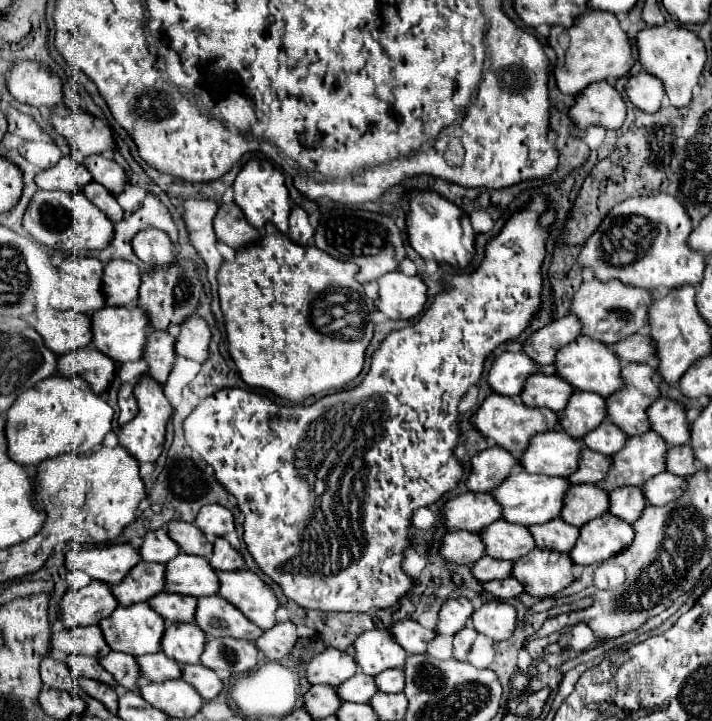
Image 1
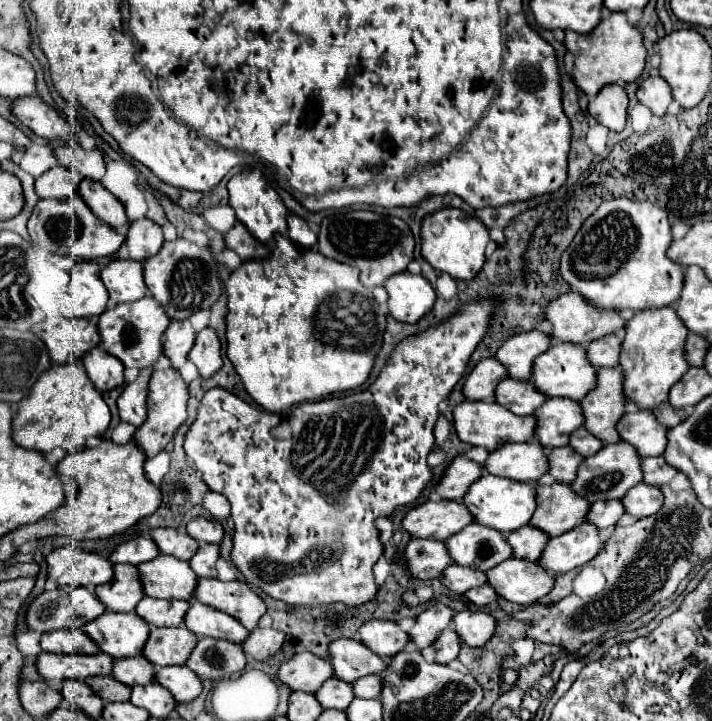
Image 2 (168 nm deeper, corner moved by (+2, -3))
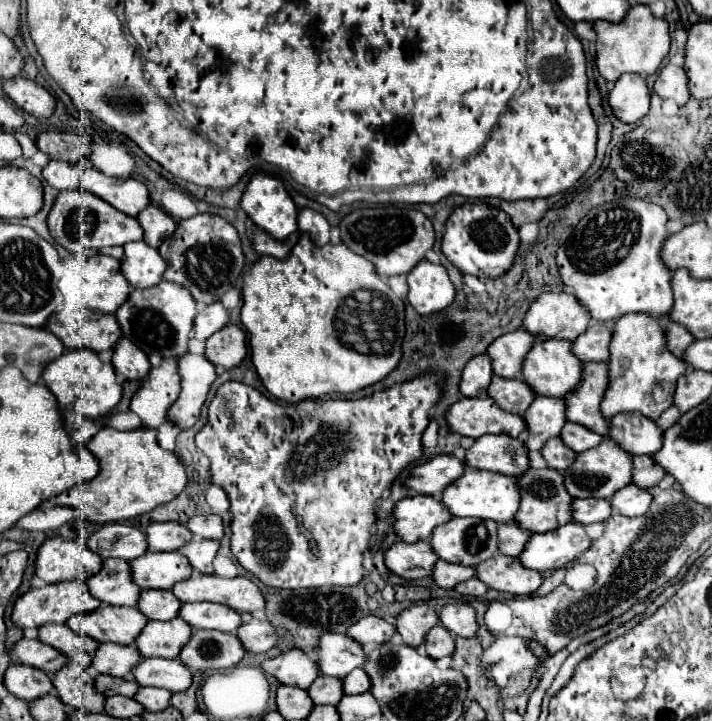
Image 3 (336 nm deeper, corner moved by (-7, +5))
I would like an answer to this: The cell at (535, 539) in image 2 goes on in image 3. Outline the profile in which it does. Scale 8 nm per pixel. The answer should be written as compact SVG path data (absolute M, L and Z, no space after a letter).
M502 523L498 525L498 537L500 537L500 553L508 557L518 557L530 533L526 529L520 529L516 523Z

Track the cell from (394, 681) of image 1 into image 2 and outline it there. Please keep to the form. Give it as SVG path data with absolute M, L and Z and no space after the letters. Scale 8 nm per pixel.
M367 675L367 677L361 677L359 681L353 683L355 695L363 697L363 699L379 699L381 685L383 685L381 675Z

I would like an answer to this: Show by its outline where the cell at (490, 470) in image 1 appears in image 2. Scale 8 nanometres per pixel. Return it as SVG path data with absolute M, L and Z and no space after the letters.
M459 455L451 461L445 477L441 479L441 483L437 485L437 495L441 495L443 499L463 499L467 489L471 487L471 483L475 483L475 479L483 477L485 469L481 463L467 459L465 455Z

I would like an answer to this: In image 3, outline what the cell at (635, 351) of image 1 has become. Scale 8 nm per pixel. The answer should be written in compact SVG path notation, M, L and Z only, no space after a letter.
M592 323L580 337L576 337L576 341L572 343L572 353L580 361L608 361L610 339L610 329L606 329L602 323Z

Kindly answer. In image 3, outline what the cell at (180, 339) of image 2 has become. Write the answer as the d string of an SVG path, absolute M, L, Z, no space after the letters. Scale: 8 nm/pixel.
M216 301L208 307L202 307L194 321L194 337L208 339L212 333L220 331L228 323L228 319L230 319L230 315L220 301Z

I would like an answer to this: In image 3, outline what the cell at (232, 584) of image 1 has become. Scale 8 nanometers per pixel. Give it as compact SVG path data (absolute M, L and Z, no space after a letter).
M192 573L192 577L176 583L170 591L182 603L203 601L222 603L238 613L254 613L258 609L264 609L266 605L256 583L252 583L246 577L224 579L218 575Z

